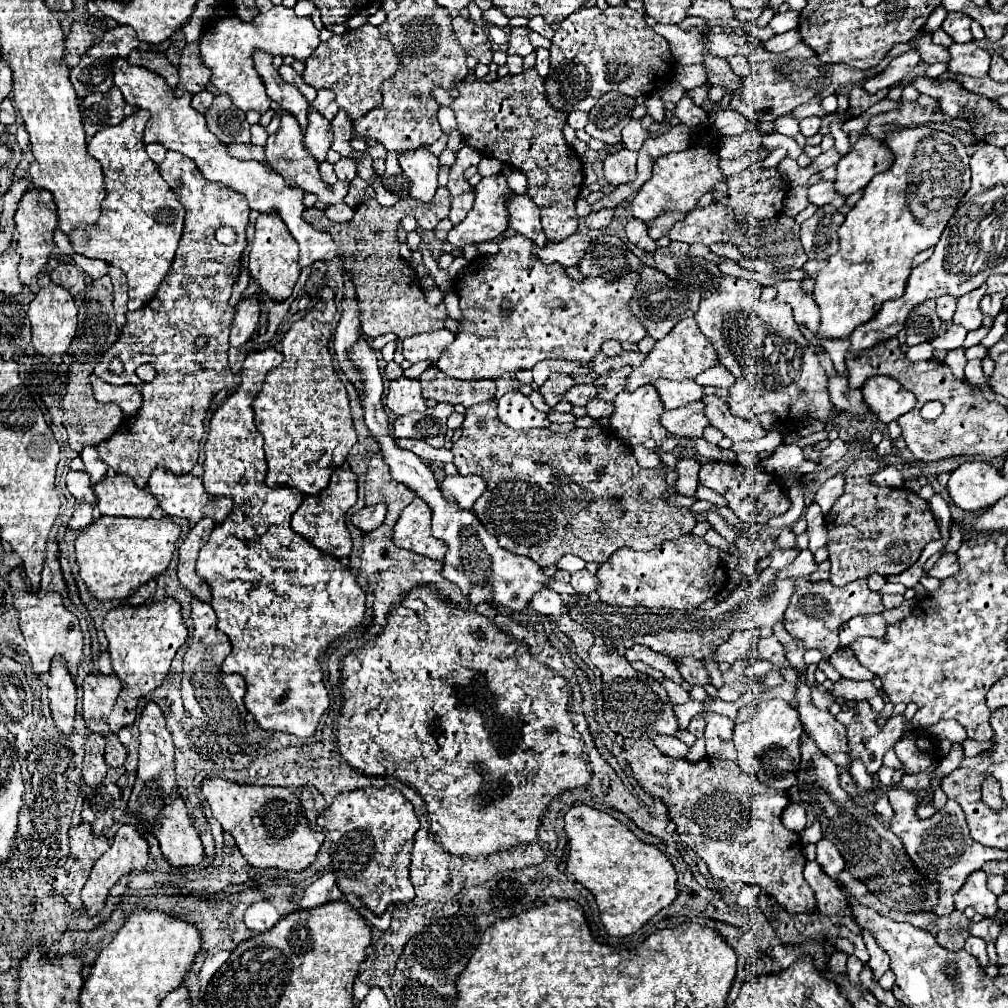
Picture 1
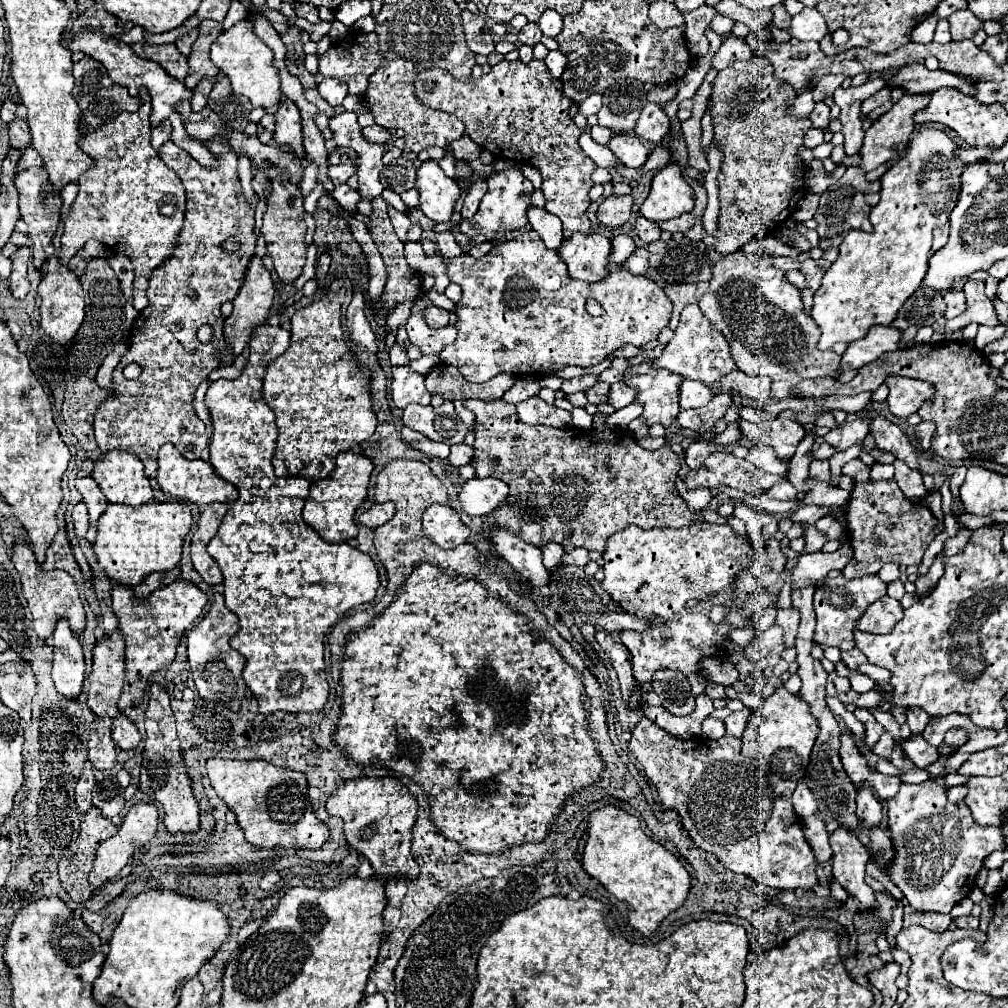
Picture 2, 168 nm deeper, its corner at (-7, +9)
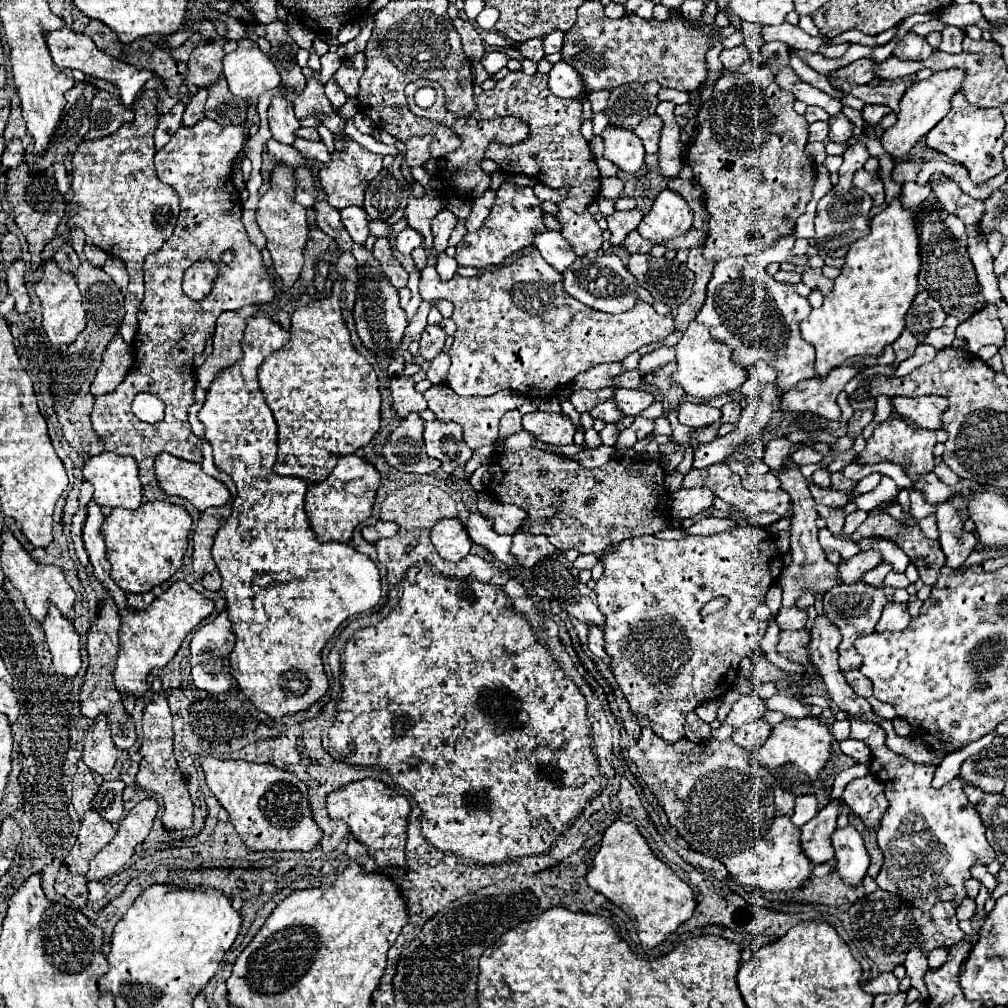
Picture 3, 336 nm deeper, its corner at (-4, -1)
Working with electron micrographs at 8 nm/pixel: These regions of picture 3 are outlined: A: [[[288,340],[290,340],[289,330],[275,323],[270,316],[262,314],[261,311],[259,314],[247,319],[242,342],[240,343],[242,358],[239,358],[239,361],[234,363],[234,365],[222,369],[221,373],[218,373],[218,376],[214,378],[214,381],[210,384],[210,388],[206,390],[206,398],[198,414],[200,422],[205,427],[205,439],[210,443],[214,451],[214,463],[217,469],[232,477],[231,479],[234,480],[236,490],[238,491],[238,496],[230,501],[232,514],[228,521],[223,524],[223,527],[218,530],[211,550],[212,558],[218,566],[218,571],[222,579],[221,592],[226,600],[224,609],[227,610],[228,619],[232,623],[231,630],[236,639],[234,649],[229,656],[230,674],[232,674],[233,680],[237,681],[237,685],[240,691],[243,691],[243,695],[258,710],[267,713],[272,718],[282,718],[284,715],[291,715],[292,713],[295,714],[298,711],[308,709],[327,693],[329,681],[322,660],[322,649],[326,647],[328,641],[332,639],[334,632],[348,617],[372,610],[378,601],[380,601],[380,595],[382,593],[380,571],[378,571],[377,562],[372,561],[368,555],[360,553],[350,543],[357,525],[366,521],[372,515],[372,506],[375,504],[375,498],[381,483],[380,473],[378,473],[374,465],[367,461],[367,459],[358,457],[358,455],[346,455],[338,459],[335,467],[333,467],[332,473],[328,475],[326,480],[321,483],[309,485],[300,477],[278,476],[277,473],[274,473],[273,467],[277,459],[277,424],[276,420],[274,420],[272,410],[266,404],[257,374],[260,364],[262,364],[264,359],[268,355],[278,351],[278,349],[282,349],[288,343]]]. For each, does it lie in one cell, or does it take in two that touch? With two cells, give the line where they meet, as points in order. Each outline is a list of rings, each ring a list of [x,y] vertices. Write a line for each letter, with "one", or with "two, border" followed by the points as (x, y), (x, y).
A: two, border (308, 485), (304, 496), (304, 512), (315, 536), (322, 542), (337, 540), (349, 543)

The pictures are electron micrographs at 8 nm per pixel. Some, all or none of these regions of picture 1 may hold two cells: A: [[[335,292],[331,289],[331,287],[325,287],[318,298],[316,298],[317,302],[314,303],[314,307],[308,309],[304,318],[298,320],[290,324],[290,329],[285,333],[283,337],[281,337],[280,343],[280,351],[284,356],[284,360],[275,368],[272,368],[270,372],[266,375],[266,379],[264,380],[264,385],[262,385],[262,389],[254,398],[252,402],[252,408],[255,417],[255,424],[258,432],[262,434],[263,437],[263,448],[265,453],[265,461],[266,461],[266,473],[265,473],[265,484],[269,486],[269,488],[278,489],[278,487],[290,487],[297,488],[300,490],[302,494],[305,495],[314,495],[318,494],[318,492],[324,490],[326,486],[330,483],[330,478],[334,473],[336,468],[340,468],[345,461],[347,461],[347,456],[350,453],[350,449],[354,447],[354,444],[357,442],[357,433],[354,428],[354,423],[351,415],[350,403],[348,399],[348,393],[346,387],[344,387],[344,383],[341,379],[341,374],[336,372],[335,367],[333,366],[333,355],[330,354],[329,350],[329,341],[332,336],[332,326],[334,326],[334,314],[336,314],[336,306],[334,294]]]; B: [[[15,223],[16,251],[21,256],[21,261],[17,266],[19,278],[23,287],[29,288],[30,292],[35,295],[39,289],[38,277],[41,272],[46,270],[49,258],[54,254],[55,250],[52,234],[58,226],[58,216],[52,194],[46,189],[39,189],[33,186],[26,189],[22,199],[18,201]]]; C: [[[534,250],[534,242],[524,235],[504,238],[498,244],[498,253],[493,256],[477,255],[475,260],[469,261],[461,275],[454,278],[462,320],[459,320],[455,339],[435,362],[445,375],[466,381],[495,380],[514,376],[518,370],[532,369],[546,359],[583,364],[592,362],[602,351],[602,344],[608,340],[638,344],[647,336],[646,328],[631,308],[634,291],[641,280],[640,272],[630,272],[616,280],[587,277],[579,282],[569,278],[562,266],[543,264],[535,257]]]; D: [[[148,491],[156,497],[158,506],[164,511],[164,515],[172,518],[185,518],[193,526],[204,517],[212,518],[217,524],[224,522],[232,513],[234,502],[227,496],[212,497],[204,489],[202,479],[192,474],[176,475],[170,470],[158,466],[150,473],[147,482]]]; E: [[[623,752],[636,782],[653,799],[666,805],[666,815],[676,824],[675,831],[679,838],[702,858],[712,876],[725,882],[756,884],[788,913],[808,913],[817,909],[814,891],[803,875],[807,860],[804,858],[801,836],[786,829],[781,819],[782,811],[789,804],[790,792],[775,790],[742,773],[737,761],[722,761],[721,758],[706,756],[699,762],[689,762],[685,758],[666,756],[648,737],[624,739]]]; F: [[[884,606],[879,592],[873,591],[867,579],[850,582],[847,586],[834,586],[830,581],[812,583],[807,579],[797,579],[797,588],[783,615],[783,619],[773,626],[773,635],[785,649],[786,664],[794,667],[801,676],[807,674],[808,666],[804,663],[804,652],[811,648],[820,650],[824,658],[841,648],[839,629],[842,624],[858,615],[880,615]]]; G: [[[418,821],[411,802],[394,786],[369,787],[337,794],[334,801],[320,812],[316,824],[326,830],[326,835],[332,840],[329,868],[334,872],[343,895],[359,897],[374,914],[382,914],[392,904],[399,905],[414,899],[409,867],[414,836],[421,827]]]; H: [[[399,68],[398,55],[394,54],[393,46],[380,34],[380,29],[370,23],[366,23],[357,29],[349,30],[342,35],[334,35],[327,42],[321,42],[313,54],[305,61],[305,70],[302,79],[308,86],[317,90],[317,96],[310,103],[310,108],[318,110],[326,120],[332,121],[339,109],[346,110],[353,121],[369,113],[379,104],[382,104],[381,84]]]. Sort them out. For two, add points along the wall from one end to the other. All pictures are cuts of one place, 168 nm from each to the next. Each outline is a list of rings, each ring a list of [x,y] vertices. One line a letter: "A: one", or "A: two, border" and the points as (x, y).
A: one
B: one
C: one
D: one
E: one
F: two, border (783, 619), (785, 629), (796, 637), (805, 649)
G: one
H: two, border (317, 91), (321, 88), (331, 89), (339, 108)

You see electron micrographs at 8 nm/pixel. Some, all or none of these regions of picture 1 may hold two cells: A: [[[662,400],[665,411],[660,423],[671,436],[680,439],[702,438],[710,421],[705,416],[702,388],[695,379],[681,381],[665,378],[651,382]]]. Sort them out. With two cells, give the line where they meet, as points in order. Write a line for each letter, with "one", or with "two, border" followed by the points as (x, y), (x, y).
A: two, border (701, 399), (691, 401), (674, 409), (665, 410)

